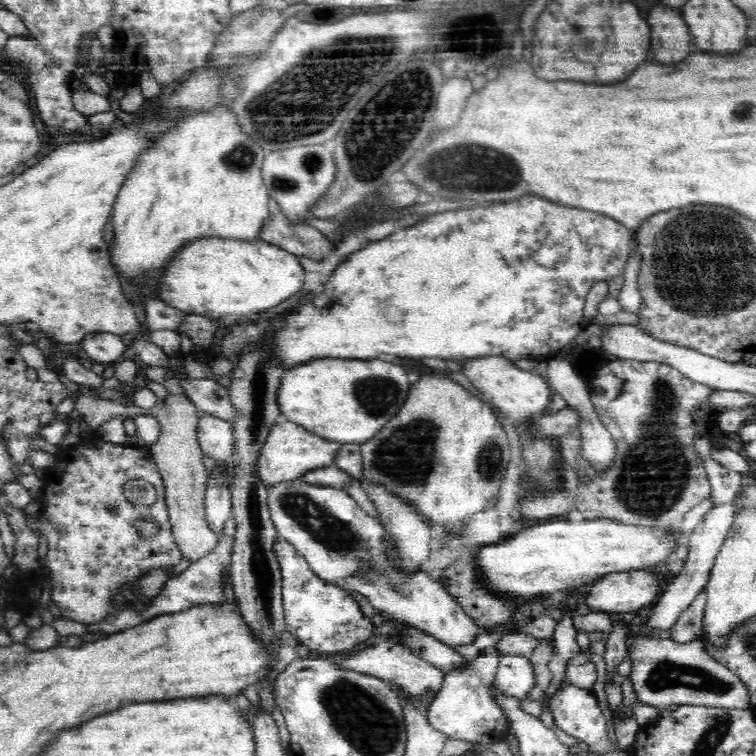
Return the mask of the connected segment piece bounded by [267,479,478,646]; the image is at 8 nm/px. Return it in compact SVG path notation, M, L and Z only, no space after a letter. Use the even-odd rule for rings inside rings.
M301 479L280 481L268 490L267 510L279 538L286 539L322 580L366 596L376 610L432 634L446 646L464 646L476 640L478 627L474 619L450 598L438 579L424 571L403 576L390 569L394 559L388 557L385 549L381 524L375 522L352 493L310 485Z

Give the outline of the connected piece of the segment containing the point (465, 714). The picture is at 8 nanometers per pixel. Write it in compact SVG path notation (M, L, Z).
M495 646L486 648L470 661L464 670L456 670L444 675L442 688L436 697L426 702L426 720L434 730L447 739L460 739L474 743L506 742L508 744L509 728L506 715L496 707L492 694L489 694L489 684L495 680L498 670L498 660L502 658Z

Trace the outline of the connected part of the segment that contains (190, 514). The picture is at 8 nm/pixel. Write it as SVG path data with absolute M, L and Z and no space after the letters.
M168 396L166 402L156 403L147 410L161 425L161 436L148 449L163 479L170 532L177 543L179 557L186 557L191 563L210 554L220 540L205 517L204 499L209 476L203 462L206 456L201 452L197 438L200 410L196 407L184 396Z

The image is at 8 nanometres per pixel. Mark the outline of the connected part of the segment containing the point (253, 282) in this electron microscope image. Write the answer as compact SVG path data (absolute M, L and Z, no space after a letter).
M202 236L194 237L188 241L185 245L182 245L176 252L174 262L170 264L170 268L164 272L164 278L158 282L158 288L156 292L160 294L158 298L164 300L165 306L170 306L173 310L184 310L186 316L192 313L200 316L226 316L226 314L234 314L234 318L237 317L248 317L255 313L260 313L260 310L268 310L272 306L276 306L281 302L284 302L287 298L290 298L293 294L297 294L304 289L304 268L300 265L298 257L282 250L279 246L270 244L269 242L263 241L258 238L256 240L234 240L233 237L222 237L222 236Z

